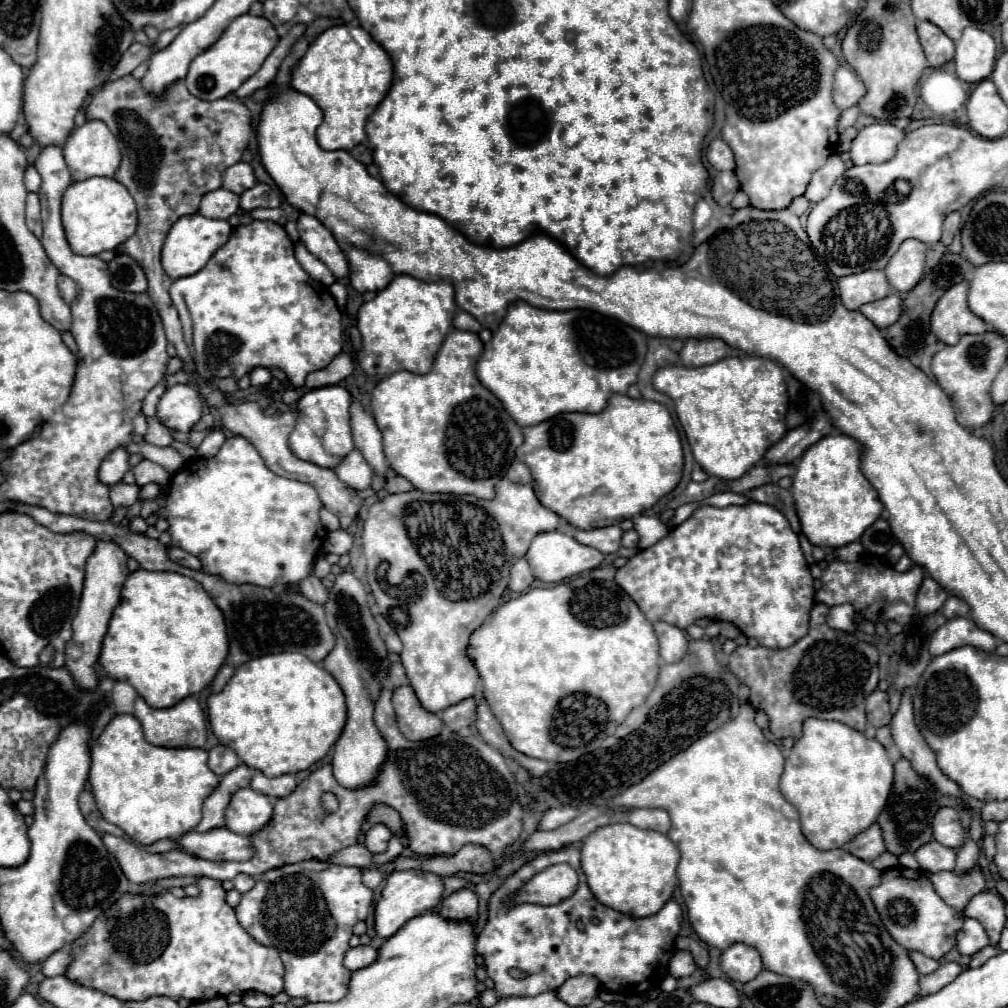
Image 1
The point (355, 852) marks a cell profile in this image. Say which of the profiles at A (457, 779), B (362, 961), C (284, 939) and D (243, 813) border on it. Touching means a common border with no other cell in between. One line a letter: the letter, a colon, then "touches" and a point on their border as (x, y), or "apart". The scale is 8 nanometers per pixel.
A: touches (339, 850)
B: apart
C: touches (345, 865)
D: apart

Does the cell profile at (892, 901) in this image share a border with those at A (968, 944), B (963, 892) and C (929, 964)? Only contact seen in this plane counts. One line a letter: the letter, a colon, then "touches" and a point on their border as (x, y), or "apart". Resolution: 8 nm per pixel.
A: touches (957, 931)
B: touches (942, 898)
C: touches (924, 954)

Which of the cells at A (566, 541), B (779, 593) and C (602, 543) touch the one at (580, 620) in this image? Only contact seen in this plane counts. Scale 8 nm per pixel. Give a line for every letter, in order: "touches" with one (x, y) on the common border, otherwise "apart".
A: touches (579, 575)
B: touches (633, 600)
C: apart

